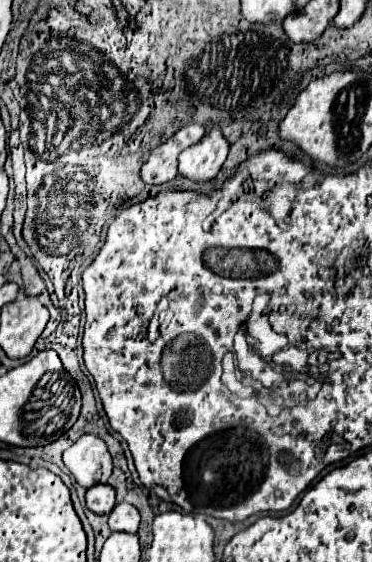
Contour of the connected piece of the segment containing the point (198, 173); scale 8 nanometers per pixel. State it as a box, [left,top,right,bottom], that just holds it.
[180,128,228,184]

